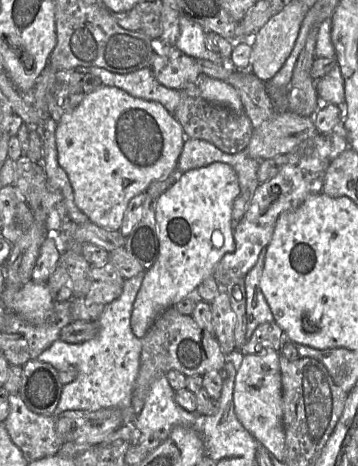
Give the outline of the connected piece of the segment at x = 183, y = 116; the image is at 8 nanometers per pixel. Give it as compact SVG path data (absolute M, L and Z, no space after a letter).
M197 84L186 85L179 90L179 93L180 101L174 112L174 117L182 125L186 138L205 140L228 154L239 153L246 149L254 128L250 118L244 111L234 112L206 101L201 96Z

